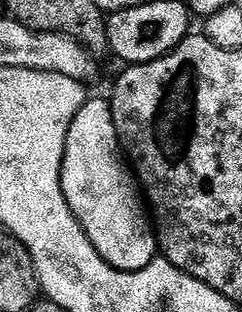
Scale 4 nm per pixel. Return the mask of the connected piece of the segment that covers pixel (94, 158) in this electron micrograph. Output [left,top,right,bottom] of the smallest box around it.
[60,97,158,270]

